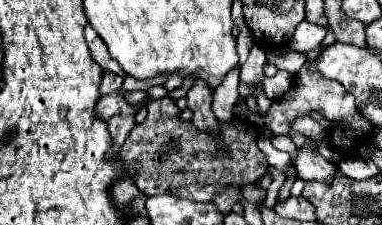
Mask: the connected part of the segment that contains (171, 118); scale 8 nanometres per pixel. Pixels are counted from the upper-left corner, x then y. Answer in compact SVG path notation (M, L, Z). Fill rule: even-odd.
M162 98L162 100L152 100L148 106L148 118L144 124L138 124L128 140L124 142L122 150L120 150L120 160L128 160L128 174L130 178L136 182L138 190L142 190L146 196L156 196L156 194L164 194L164 192L172 192L174 196L180 198L188 198L194 202L212 202L215 194L222 186L232 186L232 188L244 188L246 184L258 182L264 174L266 174L266 156L260 152L260 148L256 146L256 138L258 138L258 130L250 124L246 124L244 120L232 122L232 124L222 124L222 138L228 144L228 150L220 150L218 142L212 134L200 132L198 128L194 128L192 122L184 122L180 120L180 110L176 106L176 102L172 98Z

